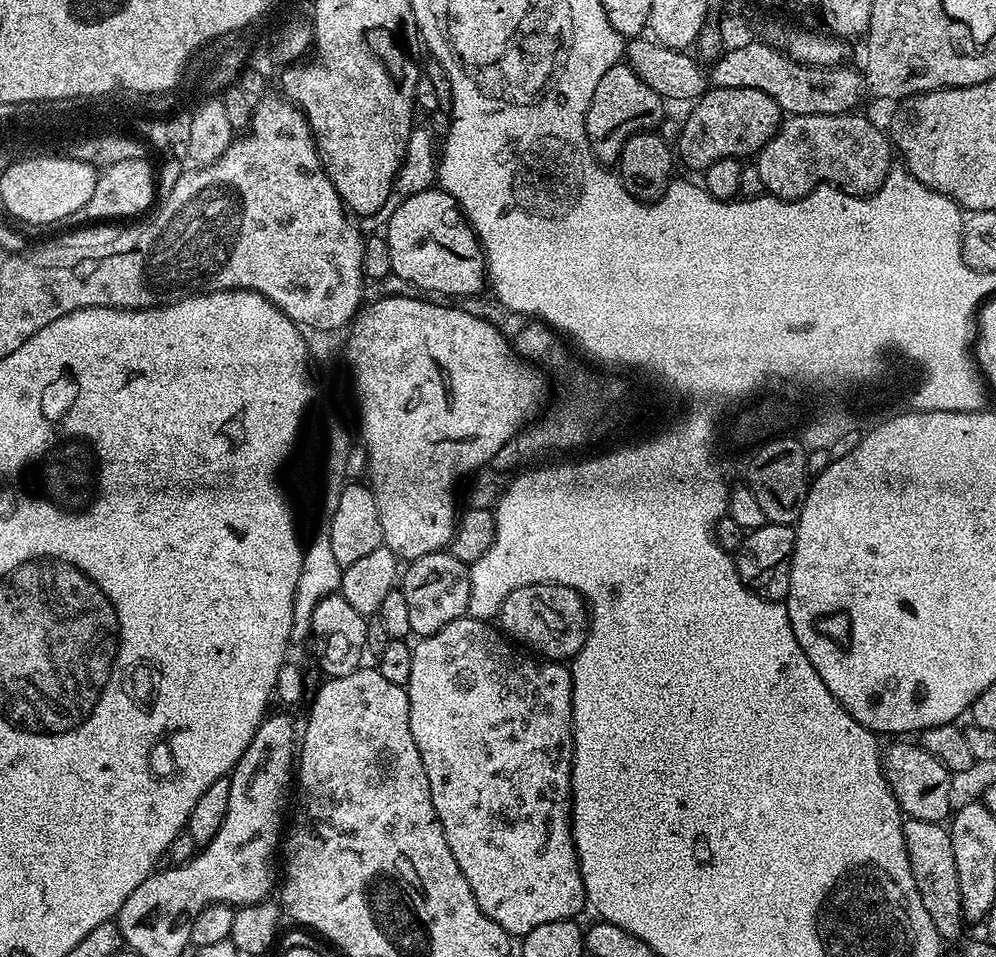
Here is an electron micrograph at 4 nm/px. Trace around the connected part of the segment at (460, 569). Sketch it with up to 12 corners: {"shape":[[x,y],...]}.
{"shape":[[431,552],[402,572],[410,630],[429,636],[470,602],[469,565]]}

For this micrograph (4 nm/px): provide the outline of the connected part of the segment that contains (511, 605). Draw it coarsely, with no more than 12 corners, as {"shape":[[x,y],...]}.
{"shape":[[557,584],[522,586],[498,613],[505,637],[571,661],[590,609]]}

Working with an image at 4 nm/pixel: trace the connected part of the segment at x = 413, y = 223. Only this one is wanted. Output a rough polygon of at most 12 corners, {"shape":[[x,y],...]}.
{"shape":[[439,186],[391,209],[392,271],[424,294],[476,296],[484,252]]}

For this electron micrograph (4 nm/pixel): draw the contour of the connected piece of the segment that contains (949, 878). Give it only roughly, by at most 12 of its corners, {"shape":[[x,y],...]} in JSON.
{"shape":[[908,818],[904,837],[922,906],[941,941],[964,932],[948,828]]}

